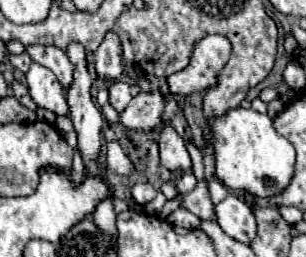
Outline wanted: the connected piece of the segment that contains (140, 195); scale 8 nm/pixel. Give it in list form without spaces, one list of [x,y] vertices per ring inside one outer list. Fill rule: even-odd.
[[[135,184],[131,188],[131,196],[133,196],[133,200],[137,204],[143,206],[143,204],[147,204],[147,202],[151,202],[155,198],[155,188],[151,184]]]

